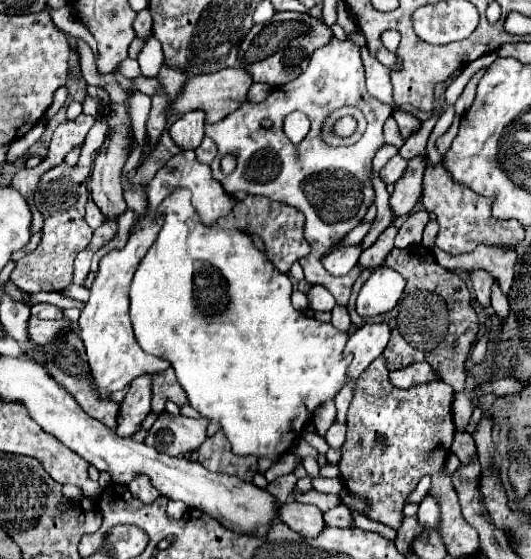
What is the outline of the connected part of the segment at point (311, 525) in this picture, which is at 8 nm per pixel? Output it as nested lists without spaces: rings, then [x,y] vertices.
[[[297,501],[283,503],[279,507],[279,519],[287,523],[293,531],[297,531],[303,537],[315,537],[319,535],[323,523],[323,513],[313,505],[301,505]]]

